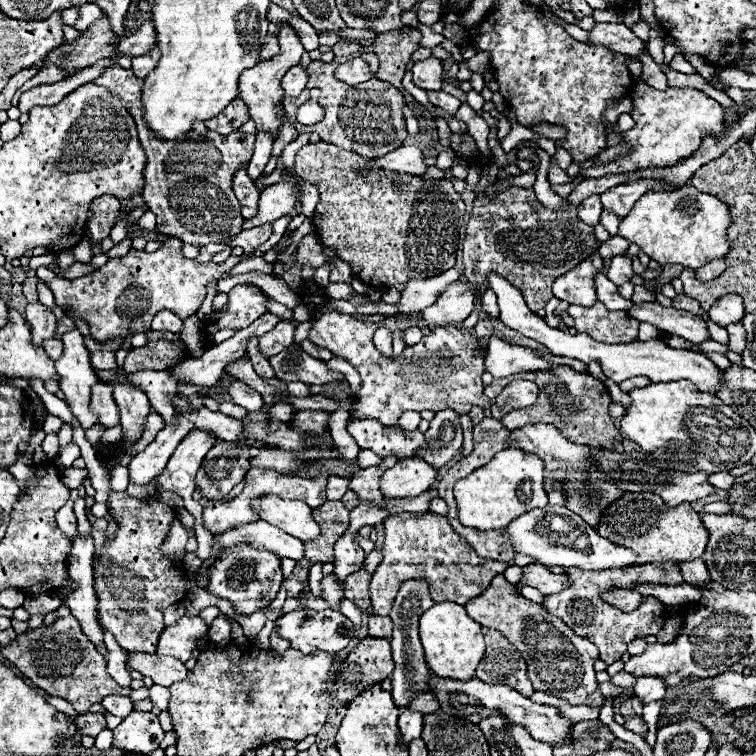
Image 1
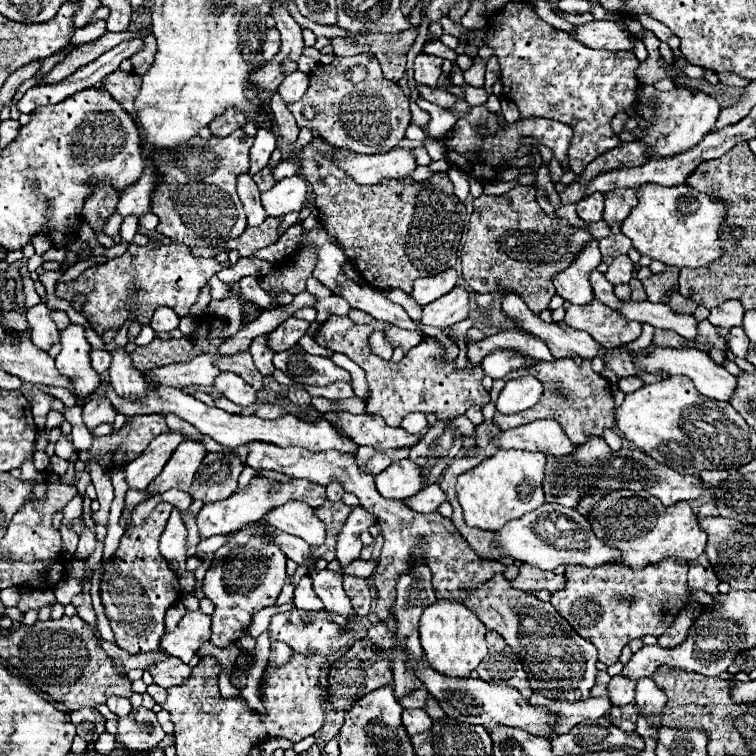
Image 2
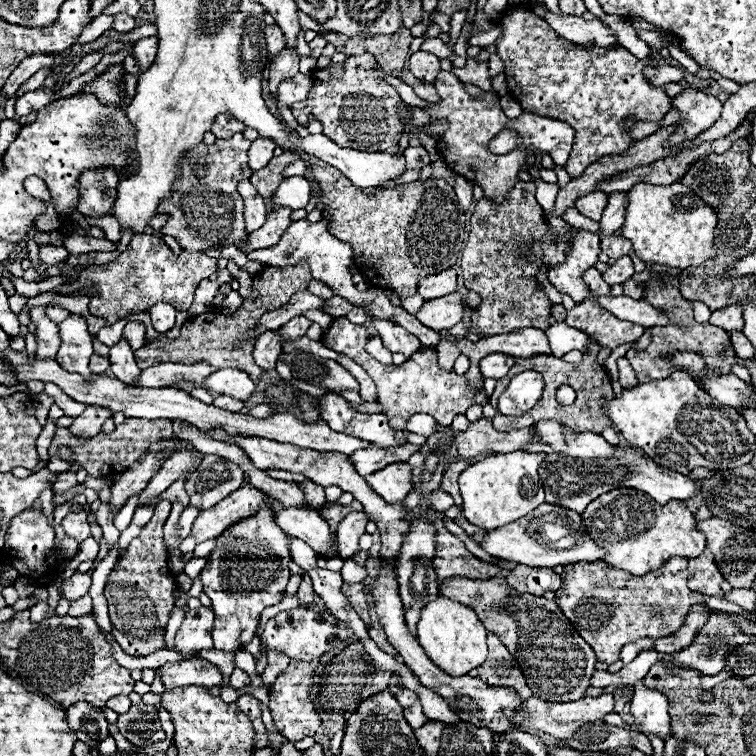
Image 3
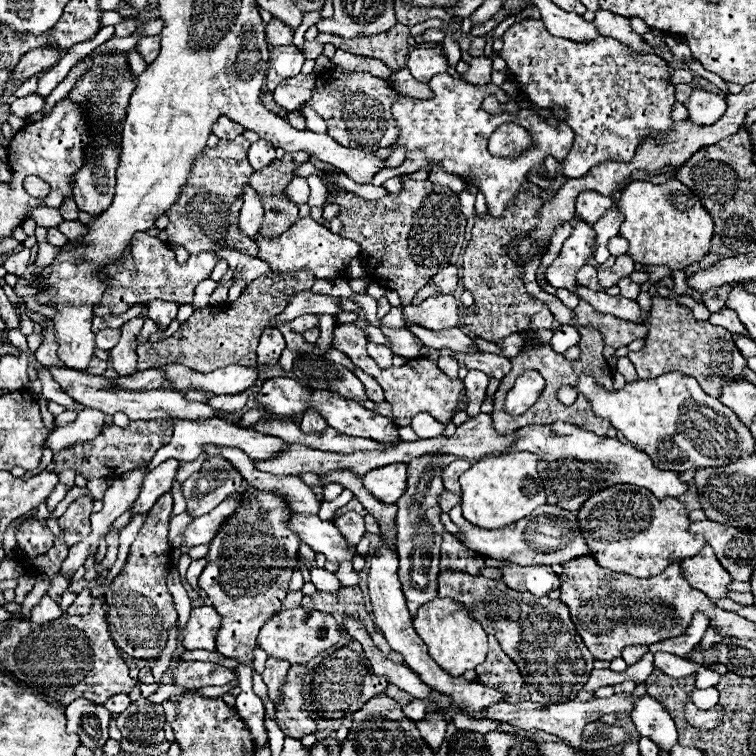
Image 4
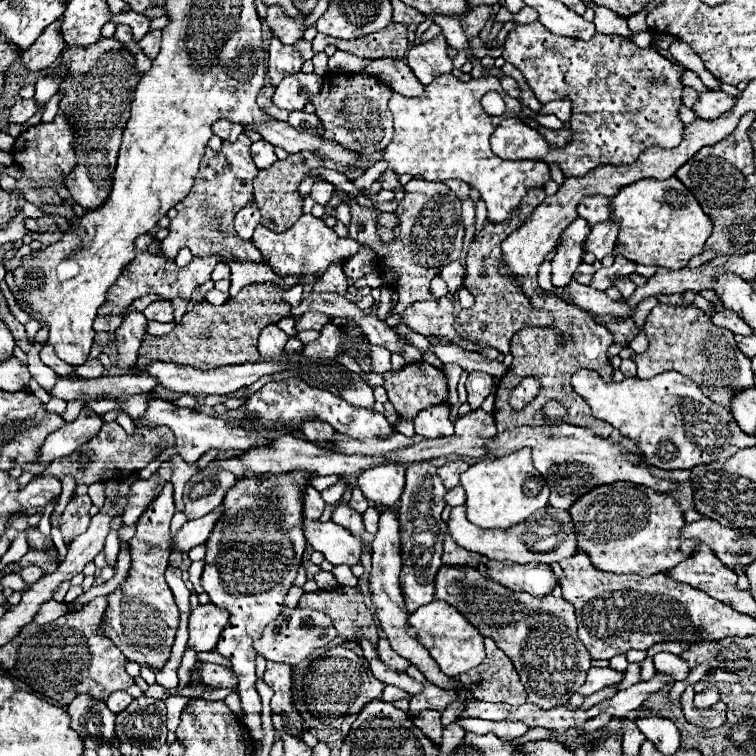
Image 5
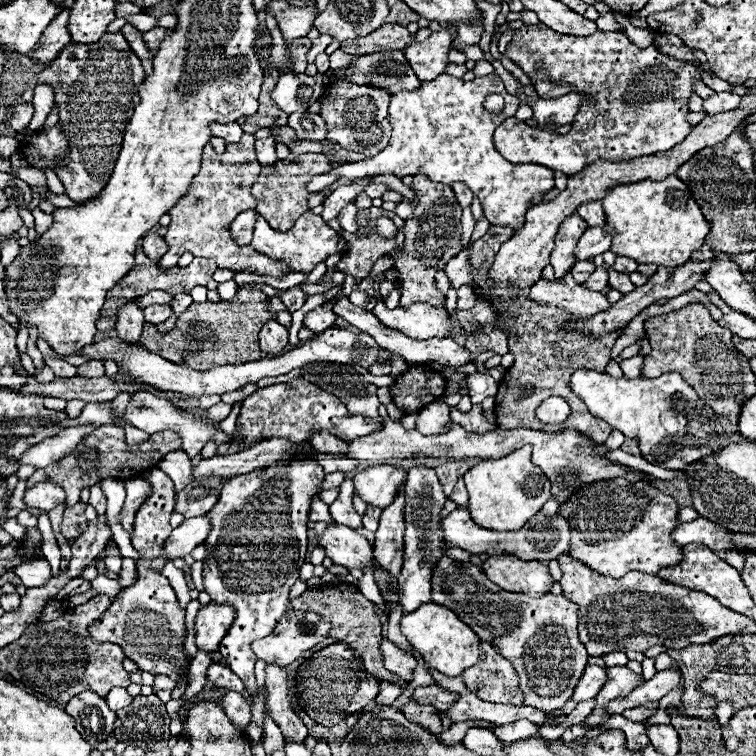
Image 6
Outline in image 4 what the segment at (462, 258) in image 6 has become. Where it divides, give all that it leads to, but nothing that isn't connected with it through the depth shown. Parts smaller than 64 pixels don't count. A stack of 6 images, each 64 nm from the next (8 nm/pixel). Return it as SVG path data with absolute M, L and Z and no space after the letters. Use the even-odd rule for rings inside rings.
M456 266L444 268L442 272L434 274L434 276L428 280L428 284L438 286L440 294L452 294L452 292L456 290L456 286L458 286L458 268L456 268Z

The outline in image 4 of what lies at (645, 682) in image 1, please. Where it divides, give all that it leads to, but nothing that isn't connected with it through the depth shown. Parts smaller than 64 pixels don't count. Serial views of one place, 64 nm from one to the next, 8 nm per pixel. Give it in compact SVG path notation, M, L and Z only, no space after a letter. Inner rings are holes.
M650 694L640 696L634 702L634 710L630 712L630 716L640 736L648 736L656 744L660 744L664 750L670 750L670 746L676 744L678 732L676 732L674 720L670 718L662 702L656 700L654 696Z

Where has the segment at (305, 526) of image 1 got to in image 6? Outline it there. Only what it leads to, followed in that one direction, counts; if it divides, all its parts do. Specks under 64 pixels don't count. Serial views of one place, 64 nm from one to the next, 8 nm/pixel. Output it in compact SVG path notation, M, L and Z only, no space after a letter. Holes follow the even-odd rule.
M336 524L336 526L326 526L324 534L316 536L310 532L310 536L316 538L318 546L326 550L326 556L340 566L346 566L348 570L360 568L364 570L372 558L372 548L370 542L358 534L358 530L352 530L348 526Z

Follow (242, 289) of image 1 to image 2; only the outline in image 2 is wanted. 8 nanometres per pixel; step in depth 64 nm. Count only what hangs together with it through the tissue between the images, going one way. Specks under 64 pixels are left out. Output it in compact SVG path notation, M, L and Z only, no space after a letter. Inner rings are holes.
M240 293L237 294L242 302L242 324L248 324L252 320L256 320L262 312L262 308L256 304L256 302L251 302L241 297Z

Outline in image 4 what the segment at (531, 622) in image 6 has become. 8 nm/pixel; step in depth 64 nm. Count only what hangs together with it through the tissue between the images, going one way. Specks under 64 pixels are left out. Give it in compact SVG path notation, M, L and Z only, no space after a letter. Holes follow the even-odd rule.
M442 572L438 576L438 596L460 602L482 624L486 634L496 636L504 652L518 664L524 684L532 692L532 700L542 704L574 700L588 682L594 658L560 600L550 600L548 596L538 598L530 592L508 588L504 580L470 576L466 572Z

